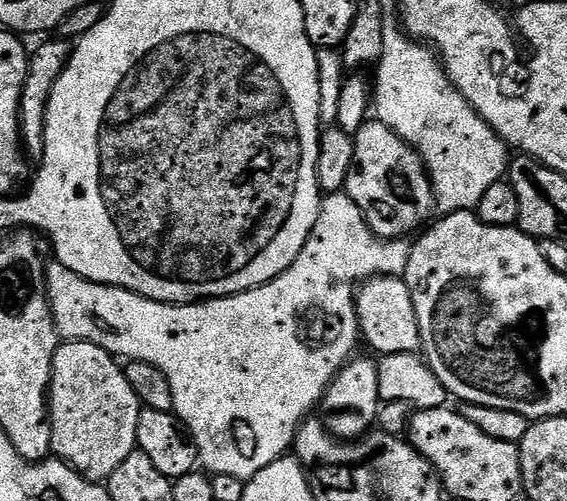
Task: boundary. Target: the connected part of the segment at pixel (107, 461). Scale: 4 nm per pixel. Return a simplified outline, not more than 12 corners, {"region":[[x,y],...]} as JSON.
{"region":[[66,341],[48,388],[51,452],[101,484],[144,410],[119,360]]}

